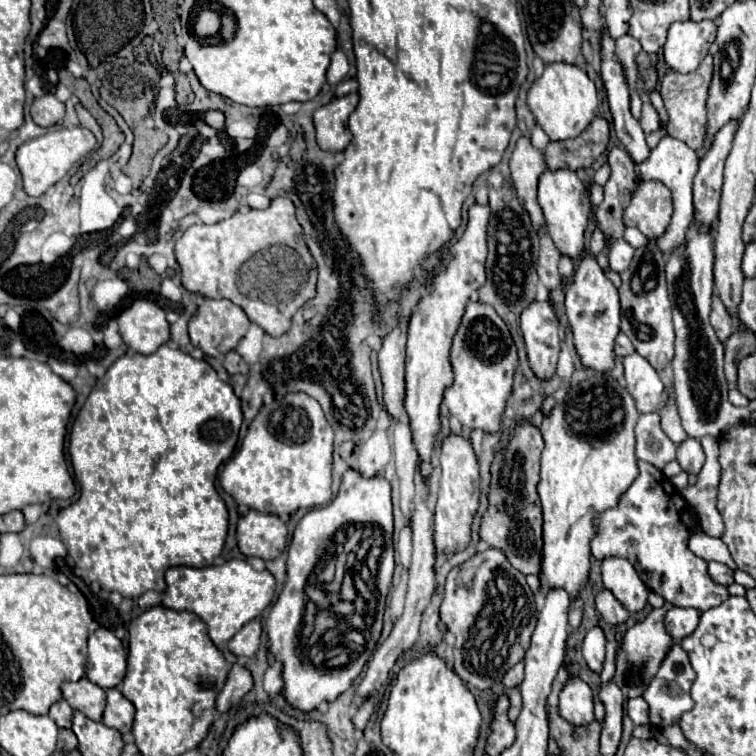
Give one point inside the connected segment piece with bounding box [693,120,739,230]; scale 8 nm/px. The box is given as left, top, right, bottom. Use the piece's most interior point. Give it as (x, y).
(707, 187)

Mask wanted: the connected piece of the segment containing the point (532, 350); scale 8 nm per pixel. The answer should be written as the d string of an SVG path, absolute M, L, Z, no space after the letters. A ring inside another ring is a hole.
M531 302L521 314L521 332L533 374L539 380L553 378L561 350L553 302Z

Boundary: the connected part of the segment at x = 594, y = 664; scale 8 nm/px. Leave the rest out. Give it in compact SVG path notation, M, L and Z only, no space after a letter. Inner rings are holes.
M599 626L587 632L585 642L583 642L583 658L593 672L601 674L603 660L605 660L605 634Z

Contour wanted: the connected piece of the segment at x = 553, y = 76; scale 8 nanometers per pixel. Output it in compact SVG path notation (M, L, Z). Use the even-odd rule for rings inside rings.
M555 62L555 64L547 64L543 76L537 78L535 84L529 88L527 104L537 124L555 142L555 140L569 140L579 136L587 128L587 124L591 124L591 120L595 118L599 100L597 100L595 84L585 74L585 70L571 64Z

